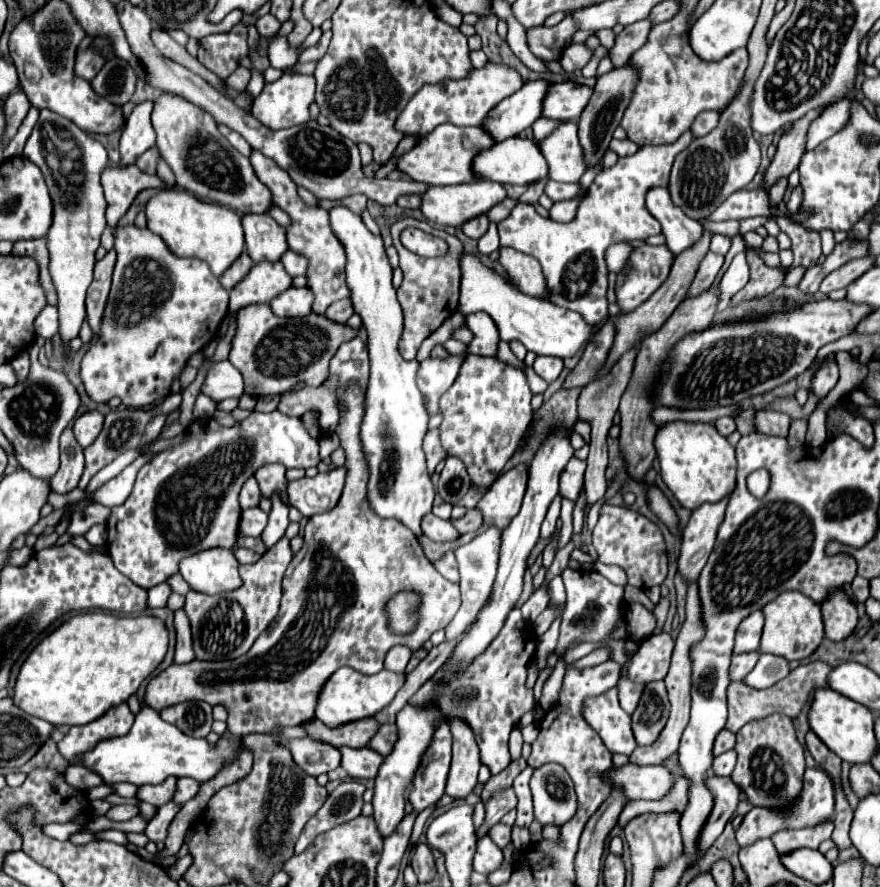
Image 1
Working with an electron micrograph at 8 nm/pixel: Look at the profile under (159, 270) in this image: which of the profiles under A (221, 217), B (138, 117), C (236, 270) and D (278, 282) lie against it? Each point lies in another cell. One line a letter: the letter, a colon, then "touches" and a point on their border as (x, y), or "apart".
A: touches (181, 256)
B: apart
C: touches (222, 285)
D: touches (229, 300)

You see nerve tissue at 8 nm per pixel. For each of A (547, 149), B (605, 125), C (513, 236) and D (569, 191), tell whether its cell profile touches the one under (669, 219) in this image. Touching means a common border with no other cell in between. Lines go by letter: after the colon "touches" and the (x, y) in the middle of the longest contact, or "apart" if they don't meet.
A: apart
B: apart
C: touches (648, 209)
D: apart

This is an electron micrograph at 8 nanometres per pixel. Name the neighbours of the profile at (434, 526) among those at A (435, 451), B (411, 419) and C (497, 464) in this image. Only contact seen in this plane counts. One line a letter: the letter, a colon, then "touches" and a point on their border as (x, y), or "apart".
A: apart
B: touches (421, 520)
C: apart

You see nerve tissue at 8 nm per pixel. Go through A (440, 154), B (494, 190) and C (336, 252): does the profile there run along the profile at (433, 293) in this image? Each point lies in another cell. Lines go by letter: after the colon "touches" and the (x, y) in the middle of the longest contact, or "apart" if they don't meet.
A: apart
B: touches (433, 224)
C: apart

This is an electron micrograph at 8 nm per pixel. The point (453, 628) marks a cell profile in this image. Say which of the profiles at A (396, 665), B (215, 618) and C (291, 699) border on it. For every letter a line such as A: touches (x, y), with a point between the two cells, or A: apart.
A: apart
B: apart
C: touches (458, 607)

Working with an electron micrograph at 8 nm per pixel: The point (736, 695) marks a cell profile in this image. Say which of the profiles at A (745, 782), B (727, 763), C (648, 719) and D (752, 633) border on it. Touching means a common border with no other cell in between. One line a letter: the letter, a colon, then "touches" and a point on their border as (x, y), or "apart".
A: touches (764, 717)
B: apart
C: apart
D: apart

